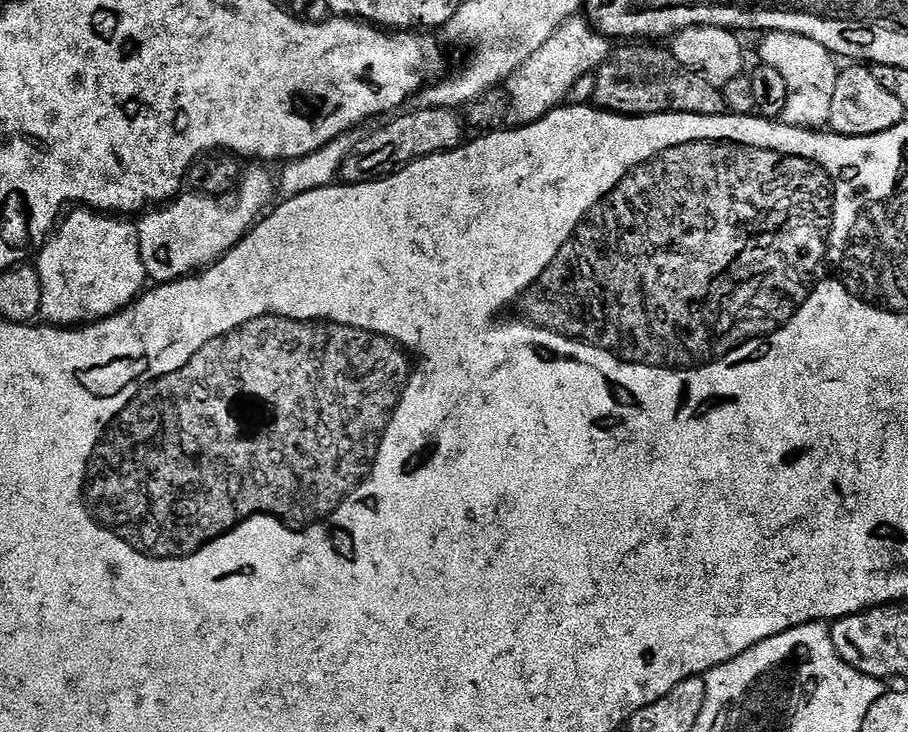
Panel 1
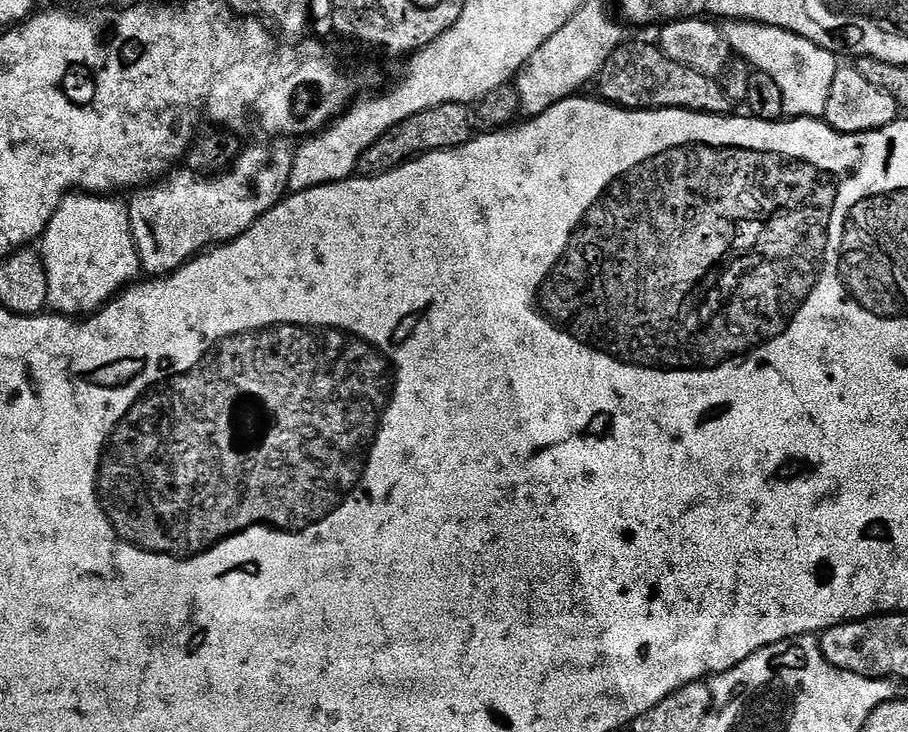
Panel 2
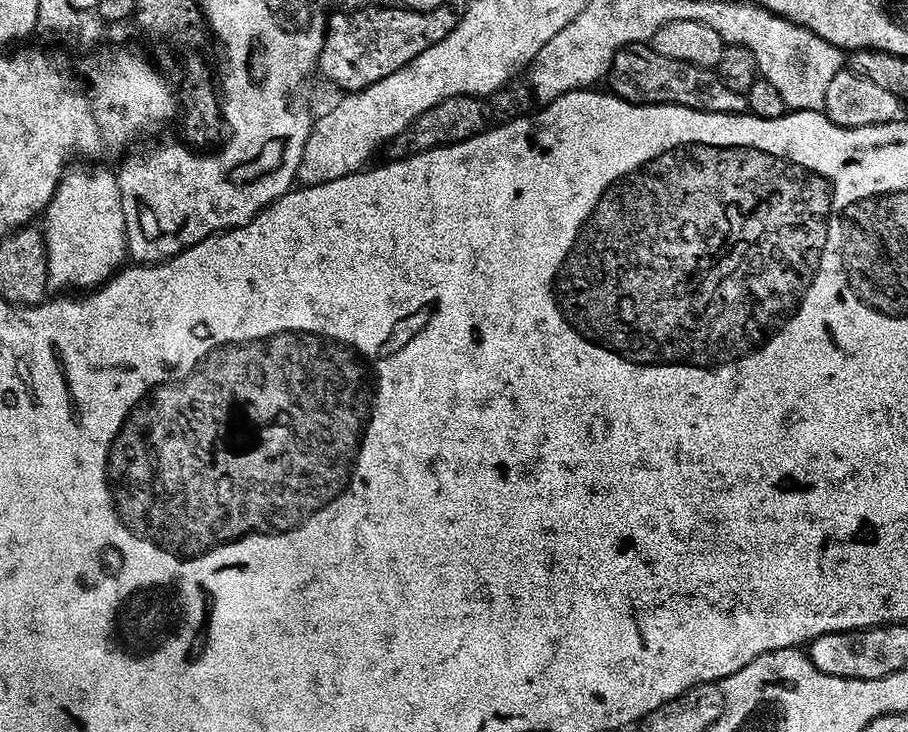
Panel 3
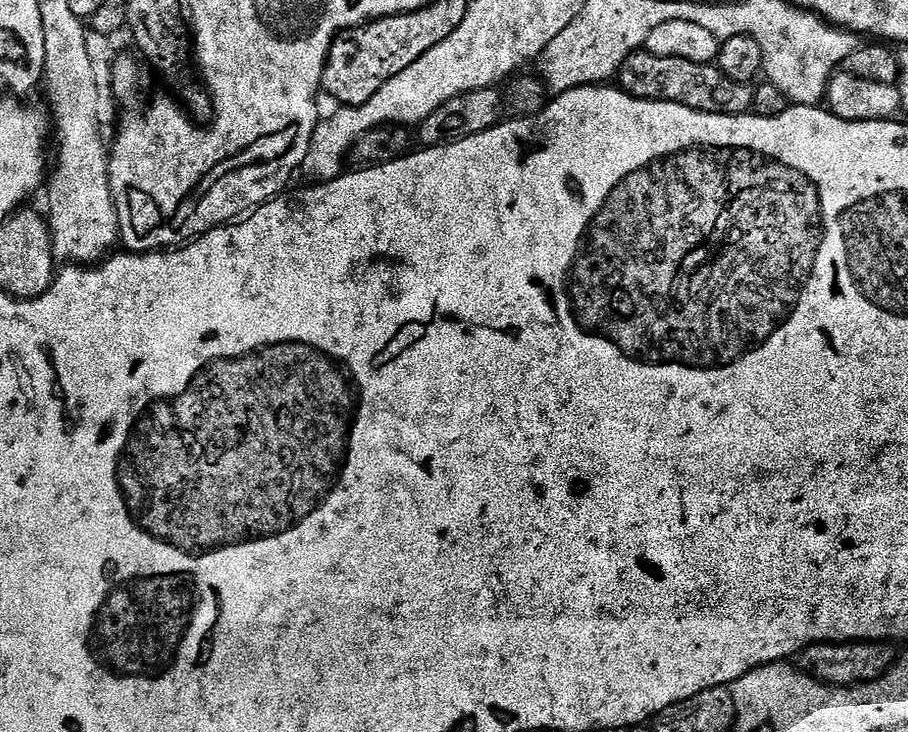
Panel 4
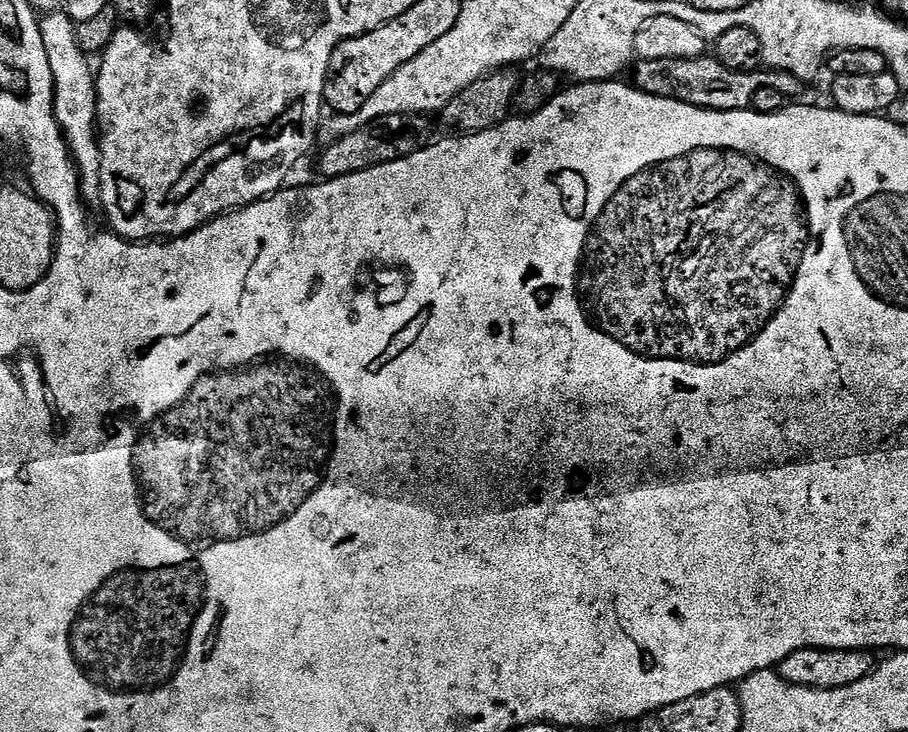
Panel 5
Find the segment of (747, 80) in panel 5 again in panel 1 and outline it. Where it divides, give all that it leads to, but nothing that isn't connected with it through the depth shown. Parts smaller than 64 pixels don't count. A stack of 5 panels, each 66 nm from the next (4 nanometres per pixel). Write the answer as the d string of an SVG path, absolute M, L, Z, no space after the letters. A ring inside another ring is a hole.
M632 42L629 48L620 48L611 53L603 66L595 73L596 85L592 100L595 107L615 112L617 116L660 116L663 112L694 114L695 116L723 116L728 112L721 89L715 88L706 78L694 70L686 70L667 47L651 48L648 42Z

